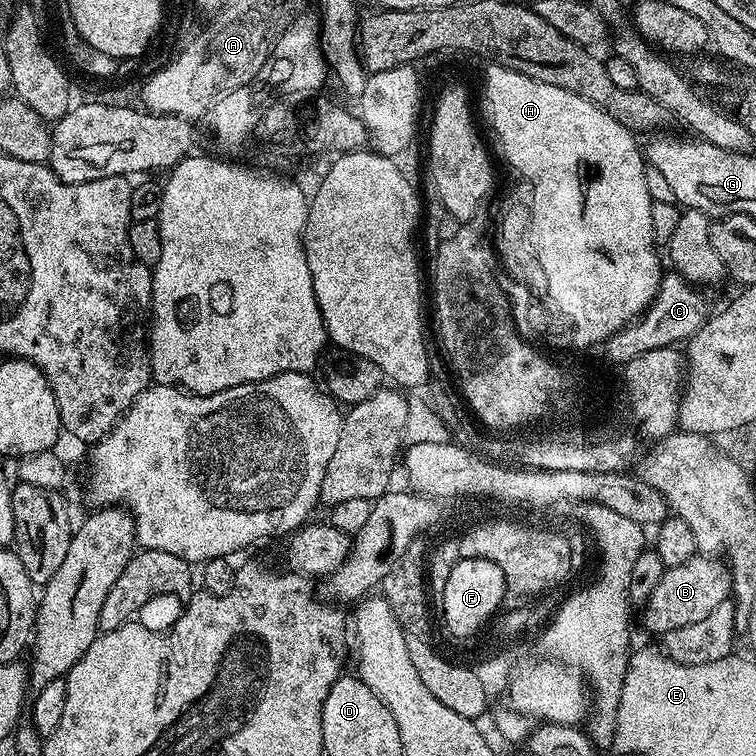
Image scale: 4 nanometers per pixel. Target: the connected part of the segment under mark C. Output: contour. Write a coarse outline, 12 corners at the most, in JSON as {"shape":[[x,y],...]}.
{"shape":[[660,279],[643,316],[606,342],[623,366],[691,339],[710,314],[697,287]]}

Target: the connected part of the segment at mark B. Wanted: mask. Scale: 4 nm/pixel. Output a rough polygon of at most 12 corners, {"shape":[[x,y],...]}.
{"shape":[[697,554],[664,571],[642,605],[657,634],[729,599],[732,574]]}

